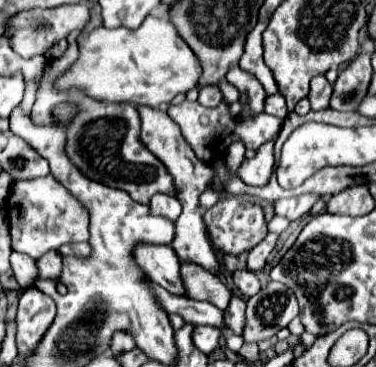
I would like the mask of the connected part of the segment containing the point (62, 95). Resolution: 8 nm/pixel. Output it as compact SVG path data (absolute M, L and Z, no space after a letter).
M72 32L72 36L68 36L70 44L68 44L68 50L64 52L64 56L58 60L50 60L46 64L44 76L42 76L44 80L40 80L36 102L32 108L32 120L36 120L36 124L48 124L48 122L52 122L52 108L56 104L76 102L80 106L80 114L76 116L76 120L68 128L66 152L70 156L70 160L84 174L88 174L92 180L100 180L112 188L126 190L140 204L148 204L154 194L176 196L174 178L168 174L166 166L146 146L142 146L140 116L132 104L100 102L100 100L92 100L90 96L82 94L76 88L60 90L54 86L56 78L62 76L80 56L76 38L78 38L78 32Z

